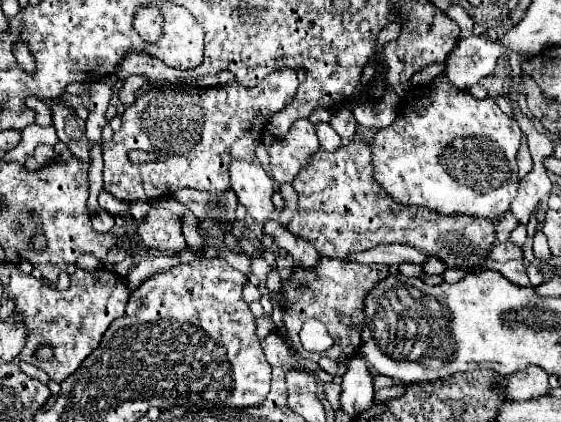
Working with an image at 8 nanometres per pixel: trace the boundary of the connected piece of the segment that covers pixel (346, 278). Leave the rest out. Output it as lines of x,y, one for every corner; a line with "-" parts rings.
321,258
319,264
313,270
295,268
291,278
283,284
283,298
285,298
283,320
285,320
285,326
287,326
287,336
291,340
291,346
295,346
295,350
303,358
313,358
315,360
315,356
305,352
305,348
301,346
299,330
301,330
301,326
303,326
303,322
307,318
317,318
317,320
321,320
325,324
329,336
335,340
335,344
327,352
323,352
323,356
327,356
331,360
351,358
361,346
361,334
357,330
351,330
351,328
343,326
339,322
337,314
345,314
353,322
363,324
363,318
365,318
363,300
365,300
367,292
383,276
385,276
385,266
363,266
363,264
345,262
345,260
337,260
337,258

